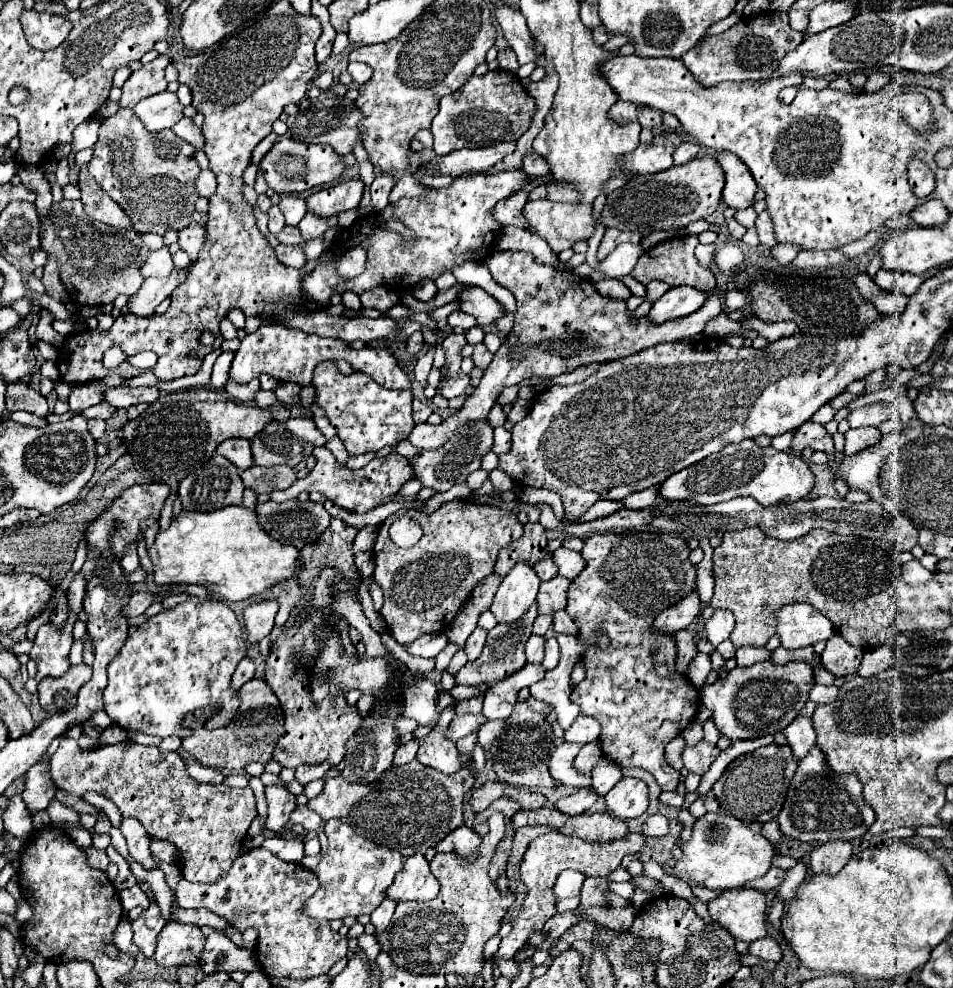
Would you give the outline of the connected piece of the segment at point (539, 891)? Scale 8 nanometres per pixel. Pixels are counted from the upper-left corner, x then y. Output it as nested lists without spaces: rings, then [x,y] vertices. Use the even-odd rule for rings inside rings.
[[[558,831],[540,835],[538,839],[534,839],[520,865],[520,879],[528,887],[528,893],[518,917],[512,921],[510,935],[500,941],[498,953],[492,957],[492,965],[498,967],[500,959],[512,959],[514,953],[526,943],[528,935],[532,931],[540,931],[544,923],[556,913],[556,899],[552,895],[552,885],[564,869],[576,869],[588,877],[608,877],[616,867],[620,867],[620,861],[624,855],[642,853],[644,847],[646,847],[646,837],[638,833],[630,833],[628,837],[612,841],[612,843],[588,843],[580,837],[568,837]]]

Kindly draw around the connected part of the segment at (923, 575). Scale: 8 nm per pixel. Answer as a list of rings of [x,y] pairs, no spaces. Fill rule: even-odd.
[[[912,559],[910,563],[902,565],[902,579],[908,585],[924,585],[928,579],[932,579],[932,575],[934,573],[928,571],[928,569],[924,569],[918,559]]]

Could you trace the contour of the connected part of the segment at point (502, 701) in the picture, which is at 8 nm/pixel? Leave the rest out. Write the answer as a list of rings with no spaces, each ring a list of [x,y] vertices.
[[[526,663],[526,667],[514,675],[510,675],[508,679],[492,685],[486,695],[484,695],[484,709],[482,713],[488,719],[506,719],[512,713],[512,707],[516,703],[516,693],[522,687],[528,687],[532,683],[542,681],[546,675],[546,669],[542,665],[530,665]]]

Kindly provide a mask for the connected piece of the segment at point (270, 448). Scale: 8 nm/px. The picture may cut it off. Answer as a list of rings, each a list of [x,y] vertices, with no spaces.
[[[268,423],[252,439],[254,465],[296,467],[302,459],[302,443],[286,429],[286,423]]]

